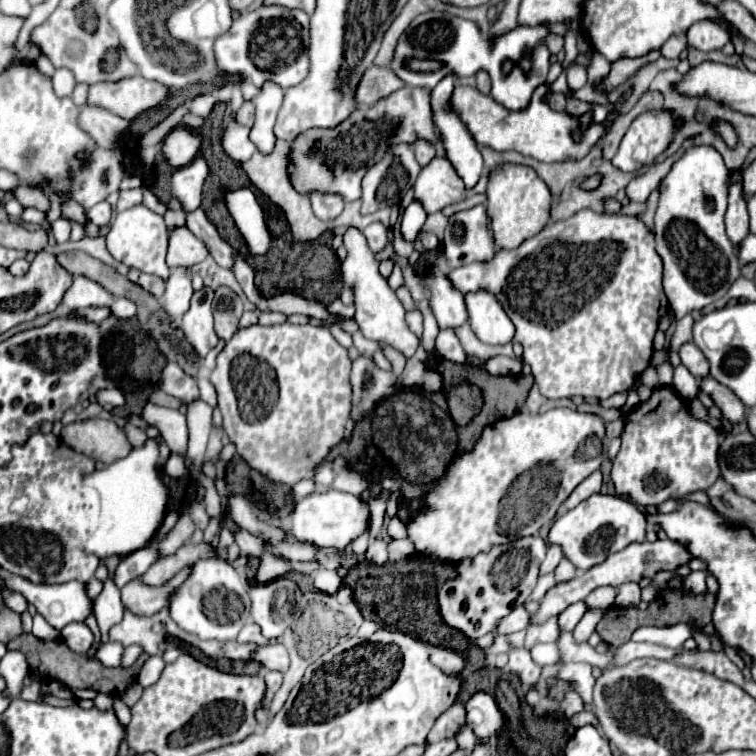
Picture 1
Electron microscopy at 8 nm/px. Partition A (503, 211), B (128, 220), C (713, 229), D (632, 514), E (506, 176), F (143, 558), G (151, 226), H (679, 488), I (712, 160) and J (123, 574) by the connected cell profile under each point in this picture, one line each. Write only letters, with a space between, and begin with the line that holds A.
A E
B G
C I
D
F J
H

